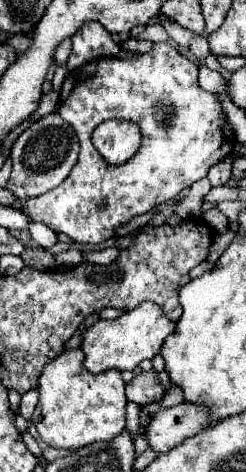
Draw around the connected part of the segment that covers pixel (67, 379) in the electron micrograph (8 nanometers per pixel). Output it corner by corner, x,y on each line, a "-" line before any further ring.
71,349
71,351
63,351
61,355
57,355
43,371
43,377
39,379
39,403
35,407
35,413
31,417
31,421
35,423
41,439
55,447
55,449
69,449
69,451
77,451
89,443
95,441
109,441
113,439
113,435
119,435
125,429
125,383
121,379
119,371
103,371
103,373
87,373
83,367
83,351
79,349

